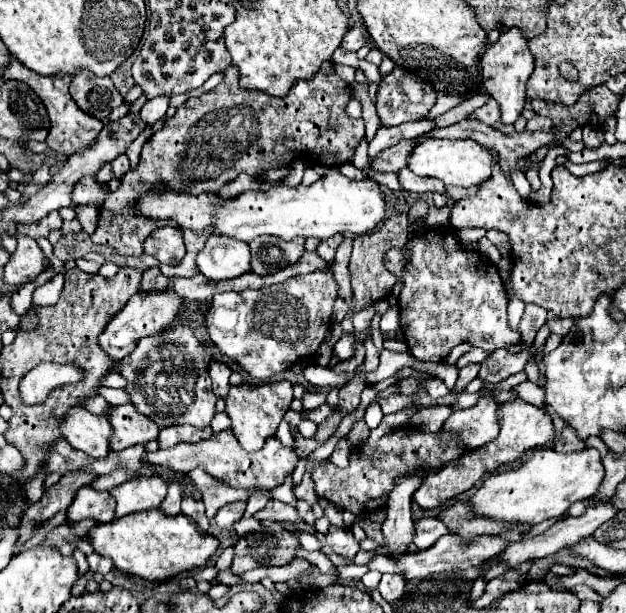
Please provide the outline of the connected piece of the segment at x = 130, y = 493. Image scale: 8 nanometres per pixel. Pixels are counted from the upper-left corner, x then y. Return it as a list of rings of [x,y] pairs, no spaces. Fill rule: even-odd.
[[[136,478],[126,484],[120,484],[110,490],[116,498],[116,516],[126,516],[142,510],[158,508],[160,502],[166,498],[168,484],[162,478]]]

